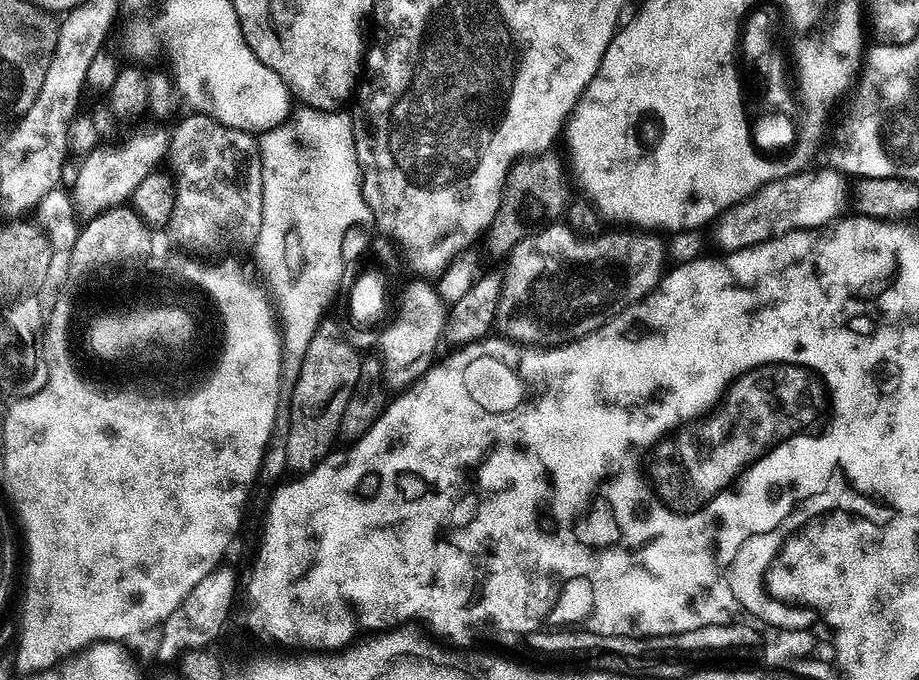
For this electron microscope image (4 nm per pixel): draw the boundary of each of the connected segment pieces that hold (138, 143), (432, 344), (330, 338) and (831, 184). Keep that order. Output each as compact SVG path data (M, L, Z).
M167 131L140 132L117 148L97 146L85 155L78 164L78 182L70 190L77 217L87 222L111 208L127 205L134 190L138 190L138 182L142 182L142 178L154 171L159 160L161 163L167 157L169 139Z
M412 278L412 281L403 288L398 302L398 310L388 326L381 332L378 338L378 349L376 349L380 357L381 379L385 387L392 392L404 391L432 366L436 348L441 345L443 339L448 309L435 287L424 278Z
M327 330L317 332L310 342L296 379L290 409L286 453L289 473L303 474L314 470L314 466L337 447L342 413L346 411L346 402L350 402L350 394L354 394L361 359L361 353L356 353L354 345Z
M824 166L824 169L821 172L808 172L809 170L796 170L791 174L793 176L788 176L789 174L781 175L778 180L771 180L768 184L763 184L752 196L747 196L742 202L738 202L734 206L730 206L726 211L721 212L719 216L716 217L714 221L714 227L711 229L712 236L716 239L716 244L721 253L726 252L737 252L738 250L742 250L743 248L749 248L750 246L754 246L755 244L761 244L762 242L766 242L767 240L773 240L774 238L778 238L779 236L786 235L787 232L797 232L798 230L802 230L803 228L823 228L825 224L832 223L833 220L837 219L841 215L842 209L840 207L845 207L846 204L846 180L841 173L837 172L835 168L831 166Z

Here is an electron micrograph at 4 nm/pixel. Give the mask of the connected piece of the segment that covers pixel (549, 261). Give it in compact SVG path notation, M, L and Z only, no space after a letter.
M552 222L547 226L537 227L529 231L520 241L514 245L513 250L506 257L505 268L502 268L504 281L502 282L502 292L498 298L498 308L496 310L496 321L494 328L497 333L505 340L513 340L515 344L530 348L557 348L560 344L569 344L572 340L582 338L591 332L597 332L605 322L614 318L626 306L638 302L644 295L651 292L660 283L660 277L666 271L666 244L655 231L652 230L612 230L616 232L601 231L598 236L587 238L574 234L569 230L567 223Z

